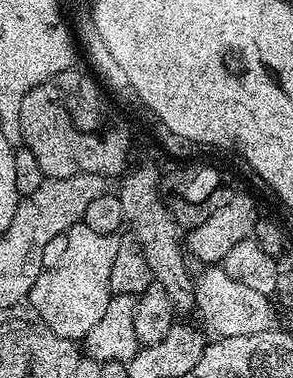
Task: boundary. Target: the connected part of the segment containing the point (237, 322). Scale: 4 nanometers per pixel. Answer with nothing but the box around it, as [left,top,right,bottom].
[194,265,276,337]

